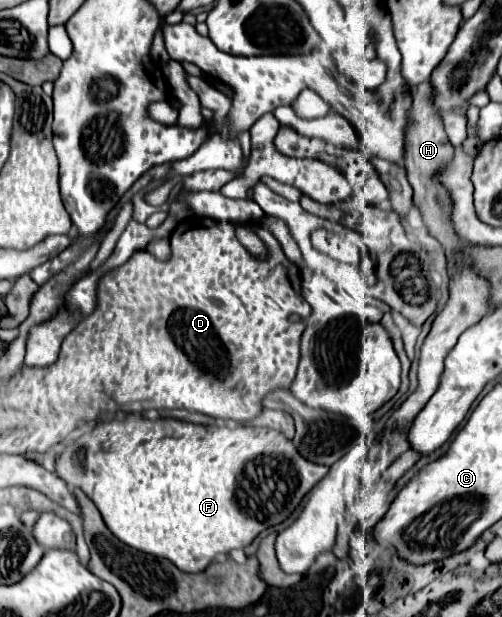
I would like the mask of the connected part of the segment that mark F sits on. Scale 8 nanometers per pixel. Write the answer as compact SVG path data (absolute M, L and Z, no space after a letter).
M126 414L124 420L112 418L106 422L98 422L92 432L88 432L86 436L80 436L72 442L68 442L62 452L56 456L56 476L60 476L68 486L78 486L82 488L82 492L96 504L96 508L100 510L106 526L110 528L110 532L122 540L124 544L146 552L146 554L154 554L158 558L168 558L172 560L180 570L184 572L202 572L210 560L214 560L214 556L218 554L228 554L234 548L242 548L248 546L262 530L276 526L280 522L284 522L292 510L300 504L300 500L304 498L304 494L318 484L324 476L328 474L326 466L320 464L312 464L308 460L304 460L294 444L284 438L280 432L270 430L270 428L258 428L258 426L236 426L236 428L226 428L226 426L202 426L202 424L192 424L192 422L182 422L176 418L158 418L158 420L148 420L142 414Z

